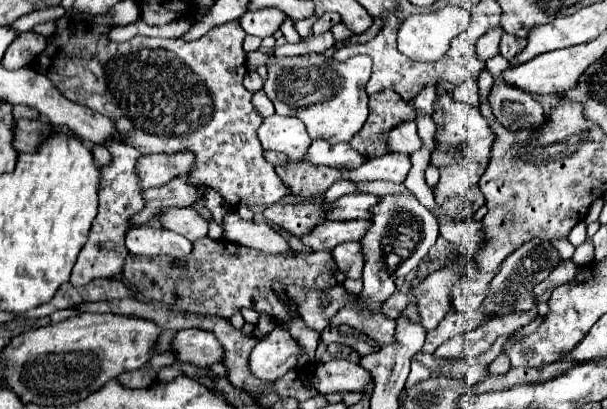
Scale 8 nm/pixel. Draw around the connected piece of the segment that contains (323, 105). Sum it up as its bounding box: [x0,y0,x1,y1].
[264,56,372,142]

